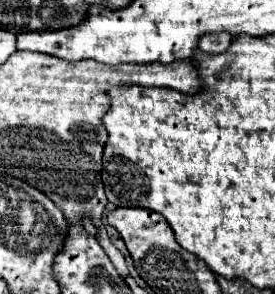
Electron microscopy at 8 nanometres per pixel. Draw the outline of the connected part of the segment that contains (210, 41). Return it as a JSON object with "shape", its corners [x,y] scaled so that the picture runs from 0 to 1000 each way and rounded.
{"shape":[[[760,116],[760,122],[738,122],[724,136],[724,163],[745,184],[804,184],[833,163],[840,136],[847,136],[840,116]]]}

